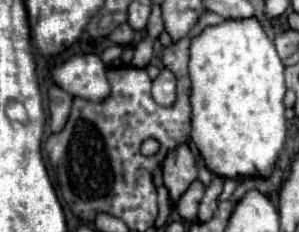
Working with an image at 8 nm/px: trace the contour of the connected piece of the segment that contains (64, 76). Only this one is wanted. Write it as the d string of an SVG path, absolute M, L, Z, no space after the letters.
M77 54L53 70L53 80L71 96L103 102L111 94L105 64L97 54Z

